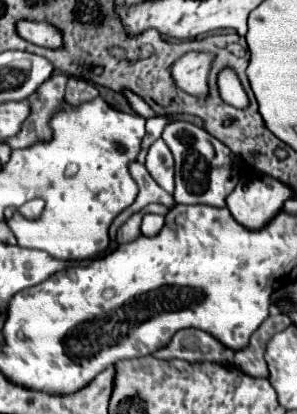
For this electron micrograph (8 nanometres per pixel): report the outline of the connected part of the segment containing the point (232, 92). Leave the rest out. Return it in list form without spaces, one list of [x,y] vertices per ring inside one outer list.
[[[222,71],[218,75],[218,87],[220,87],[220,95],[222,99],[226,99],[226,103],[230,103],[232,107],[246,107],[248,103],[248,97],[238,81],[238,77],[232,73],[232,71]]]

